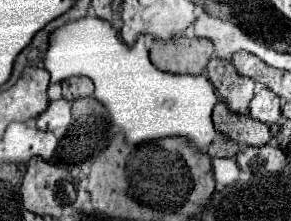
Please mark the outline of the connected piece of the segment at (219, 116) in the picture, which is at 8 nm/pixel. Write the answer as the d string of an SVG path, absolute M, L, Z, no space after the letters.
M218 102L214 106L214 124L220 132L224 132L228 138L236 140L236 142L242 142L242 144L250 144L250 146L264 146L270 138L272 138L272 132L270 132L270 126L254 120L252 116L248 114L234 114L226 108L226 104Z

